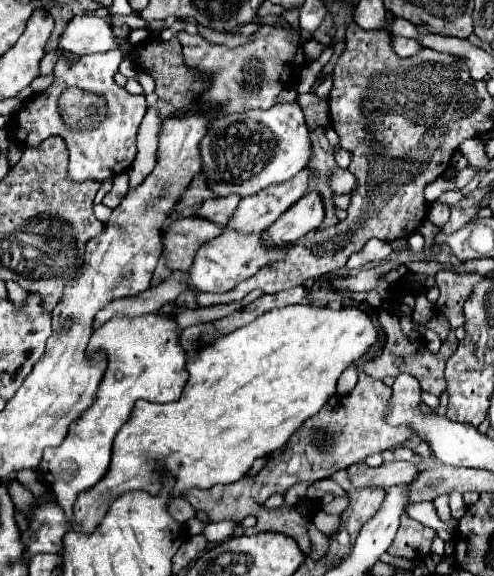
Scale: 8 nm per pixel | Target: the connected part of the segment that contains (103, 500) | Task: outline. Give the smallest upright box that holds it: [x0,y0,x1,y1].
[22,303,378,559]

